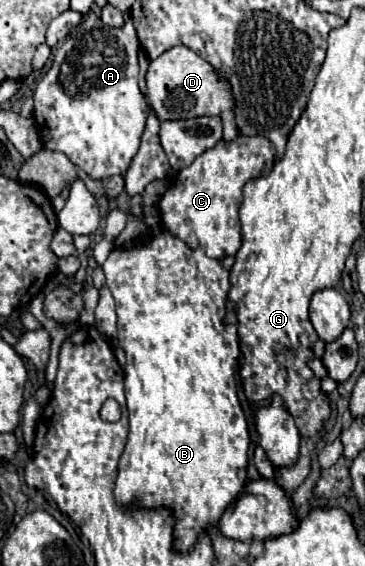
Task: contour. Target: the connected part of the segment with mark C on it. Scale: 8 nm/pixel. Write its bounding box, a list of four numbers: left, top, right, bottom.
[159,133,275,261]

